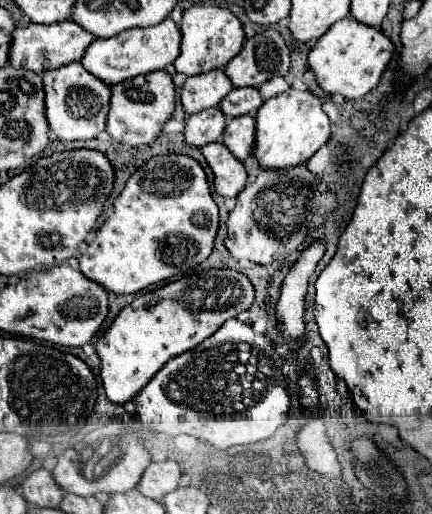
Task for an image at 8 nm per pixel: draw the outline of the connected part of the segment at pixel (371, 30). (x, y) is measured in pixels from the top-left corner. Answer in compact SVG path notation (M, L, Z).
M348 16L340 22L334 22L334 26L328 28L328 32L314 44L308 54L308 64L316 72L318 84L328 94L340 92L344 98L356 100L364 98L380 84L380 78L394 56L394 50L394 42L380 28L366 26L356 18Z

